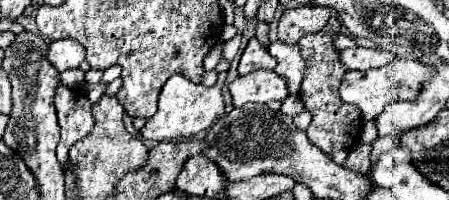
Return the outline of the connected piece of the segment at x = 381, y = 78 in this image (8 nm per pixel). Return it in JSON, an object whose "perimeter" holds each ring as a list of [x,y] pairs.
{"perimeter":[[[395,58],[389,66],[379,68],[379,70],[363,70],[363,72],[349,70],[341,82],[339,94],[345,102],[361,108],[363,120],[375,120],[387,104],[397,102],[397,100],[413,100],[419,94],[423,80],[429,76],[431,76],[431,68],[427,64]]]}

